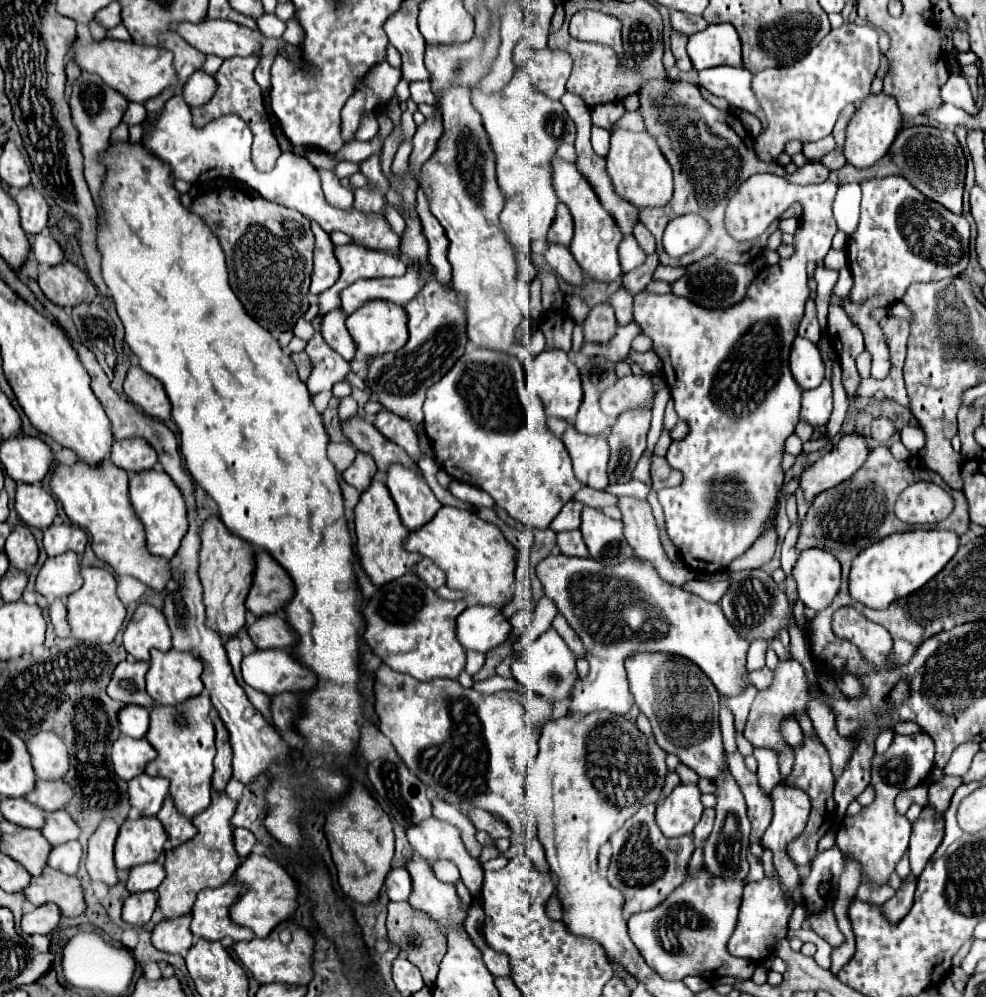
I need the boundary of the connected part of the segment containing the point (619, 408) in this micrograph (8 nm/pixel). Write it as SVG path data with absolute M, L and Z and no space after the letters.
M627 375L615 381L601 395L601 411L609 417L617 417L629 407L651 407L653 405L653 383L651 377Z

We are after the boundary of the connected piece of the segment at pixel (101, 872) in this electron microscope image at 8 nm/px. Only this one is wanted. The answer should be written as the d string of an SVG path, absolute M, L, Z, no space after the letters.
M103 819L97 831L89 839L87 849L87 871L91 881L101 881L109 887L117 885L117 867L113 861L113 845L117 839L119 825L113 819Z

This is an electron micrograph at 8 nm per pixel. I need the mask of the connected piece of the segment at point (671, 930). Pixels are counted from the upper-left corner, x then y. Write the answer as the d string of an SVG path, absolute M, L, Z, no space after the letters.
M703 865L695 875L687 871L685 881L673 893L669 893L665 901L649 911L629 917L629 937L643 955L645 963L663 979L675 981L687 975L707 979L733 975L741 981L751 979L755 963L731 957L727 953L727 941L737 923L743 887L743 879L719 879Z

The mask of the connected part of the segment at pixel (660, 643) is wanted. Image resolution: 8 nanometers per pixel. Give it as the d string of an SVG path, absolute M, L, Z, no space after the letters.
M557 553L537 565L537 577L543 583L545 595L555 601L559 613L587 647L591 671L575 685L569 711L591 713L609 709L627 715L633 705L633 695L629 691L624 663L637 651L659 651L691 659L725 697L741 695L751 683L745 669L749 643L735 635L721 607L663 581L645 559L631 557L621 565L603 567L591 557L581 559Z

